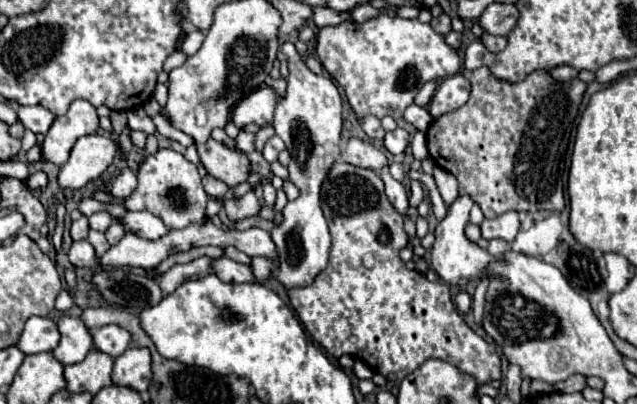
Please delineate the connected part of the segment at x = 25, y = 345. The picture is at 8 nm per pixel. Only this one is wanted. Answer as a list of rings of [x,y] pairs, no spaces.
[[[31,317],[25,323],[17,349],[21,349],[25,355],[37,355],[37,353],[53,351],[57,347],[57,341],[59,341],[59,333],[55,321],[51,321],[49,317]]]

